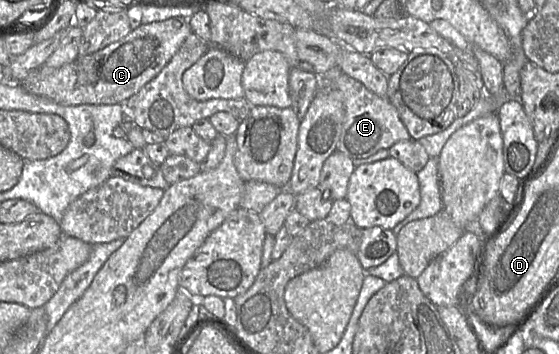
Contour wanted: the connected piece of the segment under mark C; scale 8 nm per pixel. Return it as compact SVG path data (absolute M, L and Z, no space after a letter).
M183 17L141 24L121 40L92 54L77 57L60 68L45 68L43 65L19 84L28 92L61 105L120 104L155 78L191 33L189 20Z

